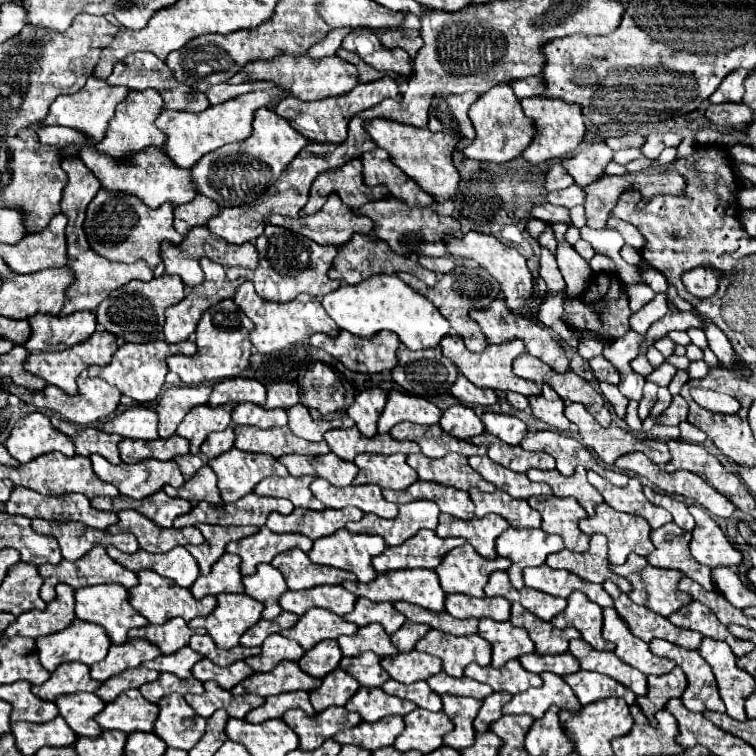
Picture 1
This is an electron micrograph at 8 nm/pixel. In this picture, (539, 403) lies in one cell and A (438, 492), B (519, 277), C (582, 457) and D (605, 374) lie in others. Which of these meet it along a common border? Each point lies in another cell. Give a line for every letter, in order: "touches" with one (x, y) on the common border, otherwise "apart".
A: apart
B: apart
C: touches (558, 430)
D: apart

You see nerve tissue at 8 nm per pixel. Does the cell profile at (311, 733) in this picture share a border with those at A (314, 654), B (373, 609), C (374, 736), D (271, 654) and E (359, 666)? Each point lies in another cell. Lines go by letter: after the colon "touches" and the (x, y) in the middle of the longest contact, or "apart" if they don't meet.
A: apart
B: apart
C: touches (346, 727)
D: apart
E: apart

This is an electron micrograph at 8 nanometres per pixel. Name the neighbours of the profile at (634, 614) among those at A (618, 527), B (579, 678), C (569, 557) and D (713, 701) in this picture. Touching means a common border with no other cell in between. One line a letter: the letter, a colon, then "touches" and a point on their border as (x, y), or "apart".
A: apart
B: apart
C: touches (616, 585)
D: touches (674, 643)

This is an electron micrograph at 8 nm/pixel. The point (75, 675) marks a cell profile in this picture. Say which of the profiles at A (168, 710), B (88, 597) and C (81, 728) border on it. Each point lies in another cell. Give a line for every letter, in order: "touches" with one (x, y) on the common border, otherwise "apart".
A: apart
B: apart
C: touches (73, 693)

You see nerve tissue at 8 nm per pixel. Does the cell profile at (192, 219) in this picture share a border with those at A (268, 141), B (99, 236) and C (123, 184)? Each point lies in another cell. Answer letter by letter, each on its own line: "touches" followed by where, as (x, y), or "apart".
A: touches (210, 199)
B: touches (173, 225)
C: touches (185, 203)

